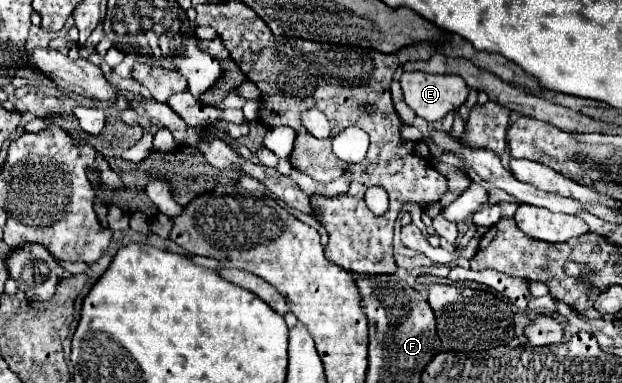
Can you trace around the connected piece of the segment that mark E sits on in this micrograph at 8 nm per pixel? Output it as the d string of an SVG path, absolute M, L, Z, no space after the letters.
M404 72L400 78L404 102L424 120L440 120L446 112L456 110L468 96L466 82L456 74Z

